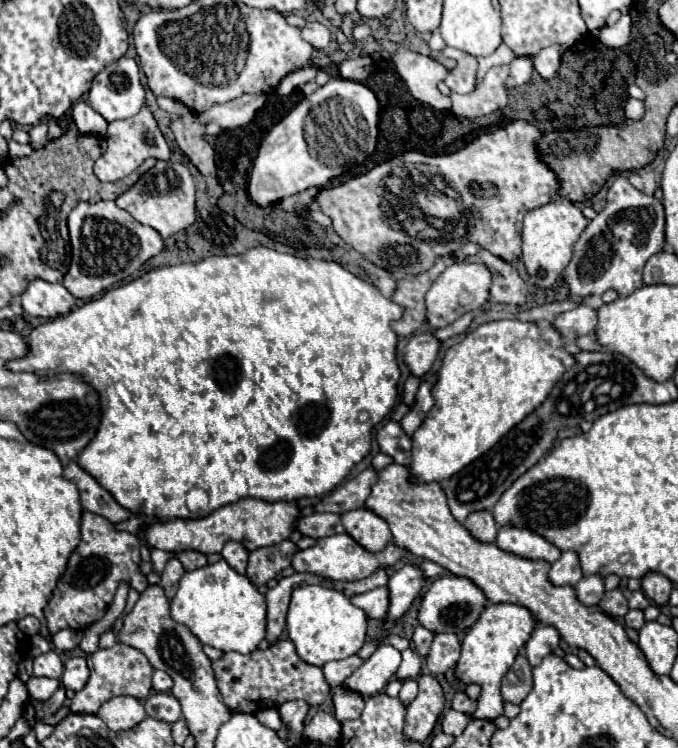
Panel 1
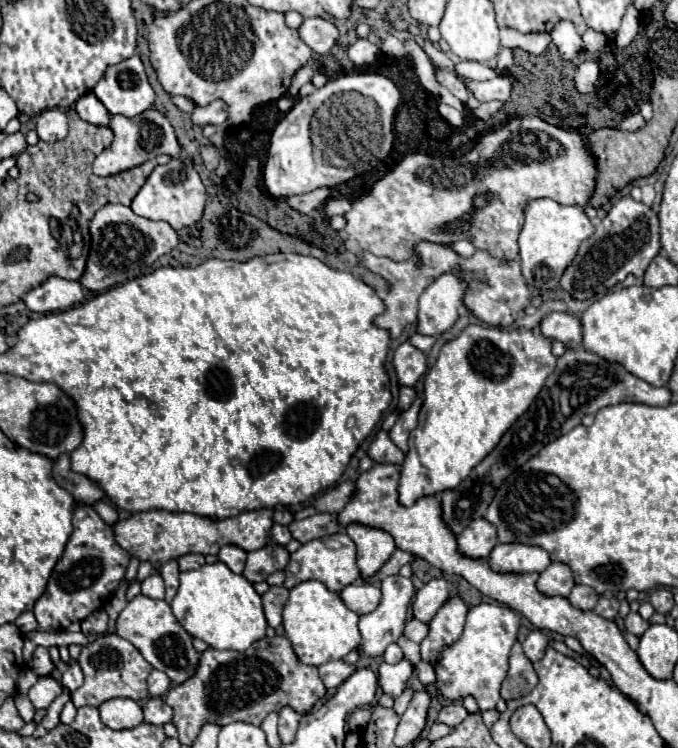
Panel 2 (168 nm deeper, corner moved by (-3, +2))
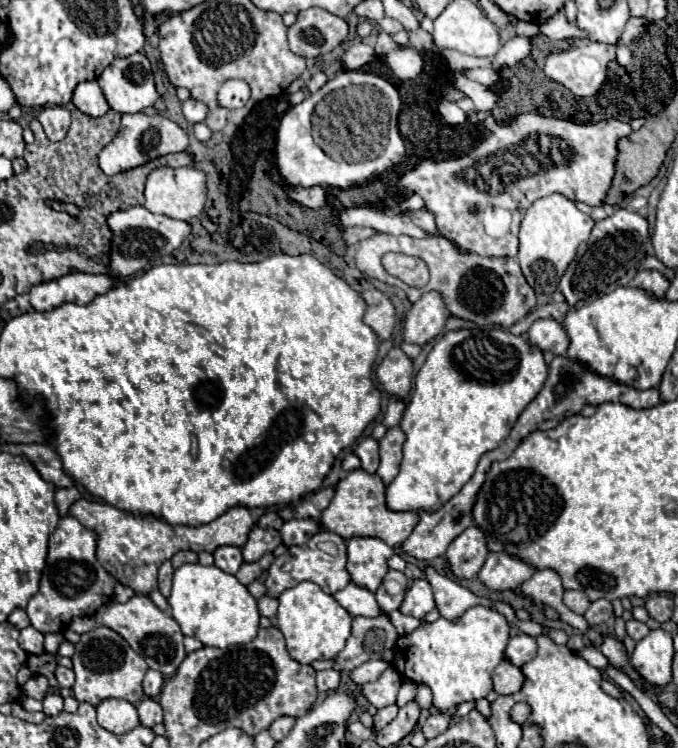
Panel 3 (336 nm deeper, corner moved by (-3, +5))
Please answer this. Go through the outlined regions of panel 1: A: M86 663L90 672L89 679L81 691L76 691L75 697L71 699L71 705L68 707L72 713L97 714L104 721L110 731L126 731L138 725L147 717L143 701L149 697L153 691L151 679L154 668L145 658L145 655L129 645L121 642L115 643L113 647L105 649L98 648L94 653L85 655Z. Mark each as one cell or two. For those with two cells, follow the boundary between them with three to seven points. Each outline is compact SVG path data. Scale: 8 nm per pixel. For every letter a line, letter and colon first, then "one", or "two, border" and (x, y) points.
A: two, border (142, 701), (130, 695), (115, 695), (109, 698), (96, 713)

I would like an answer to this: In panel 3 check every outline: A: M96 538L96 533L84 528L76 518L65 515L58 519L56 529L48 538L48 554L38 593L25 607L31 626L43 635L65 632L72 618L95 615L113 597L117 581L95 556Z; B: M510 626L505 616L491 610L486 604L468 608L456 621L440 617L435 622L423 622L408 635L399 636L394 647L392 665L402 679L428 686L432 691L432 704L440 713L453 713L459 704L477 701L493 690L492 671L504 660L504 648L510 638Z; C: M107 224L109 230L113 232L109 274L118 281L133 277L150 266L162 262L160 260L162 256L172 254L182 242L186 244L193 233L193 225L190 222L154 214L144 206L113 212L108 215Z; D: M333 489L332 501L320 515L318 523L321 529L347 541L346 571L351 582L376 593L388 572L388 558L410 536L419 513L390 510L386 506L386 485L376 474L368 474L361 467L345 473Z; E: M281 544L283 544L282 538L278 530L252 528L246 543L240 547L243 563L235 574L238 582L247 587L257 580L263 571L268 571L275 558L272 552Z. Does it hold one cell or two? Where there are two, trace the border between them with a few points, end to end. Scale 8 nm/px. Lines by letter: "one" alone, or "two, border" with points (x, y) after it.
A: one
B: one
C: one
D: two, border (346, 540), (351, 537), (377, 537), (396, 548)
E: two, border (271, 553), (265, 553), (256, 561), (243, 563)

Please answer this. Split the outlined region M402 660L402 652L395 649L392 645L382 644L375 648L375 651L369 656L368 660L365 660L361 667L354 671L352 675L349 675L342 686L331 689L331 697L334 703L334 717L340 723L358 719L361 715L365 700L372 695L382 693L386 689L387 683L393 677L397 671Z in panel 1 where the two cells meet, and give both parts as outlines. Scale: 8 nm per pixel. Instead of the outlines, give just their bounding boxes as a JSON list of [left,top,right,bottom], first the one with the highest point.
[[342,645,402,700],[331,686,365,723]]

